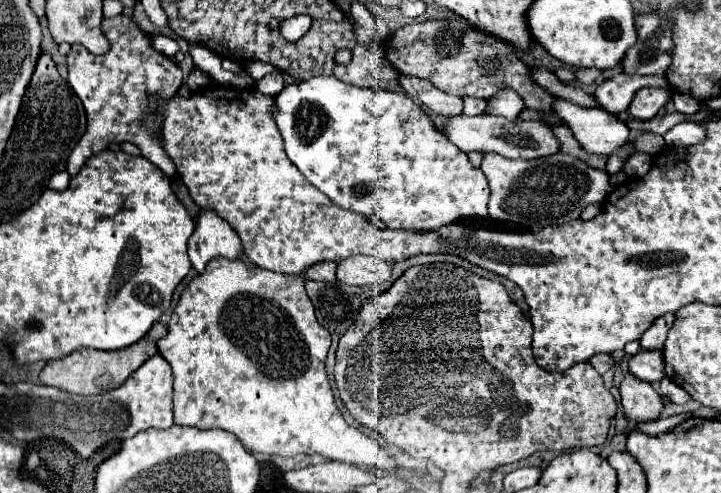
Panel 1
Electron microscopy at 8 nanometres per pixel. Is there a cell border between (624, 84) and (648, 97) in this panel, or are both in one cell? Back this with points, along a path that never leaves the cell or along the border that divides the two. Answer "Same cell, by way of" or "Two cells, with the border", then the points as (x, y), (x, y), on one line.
Two cells, with the border (628, 110), (628, 107), (630, 106), (630, 103), (632, 102), (634, 95), (640, 89), (643, 89), (644, 87), (656, 86)

